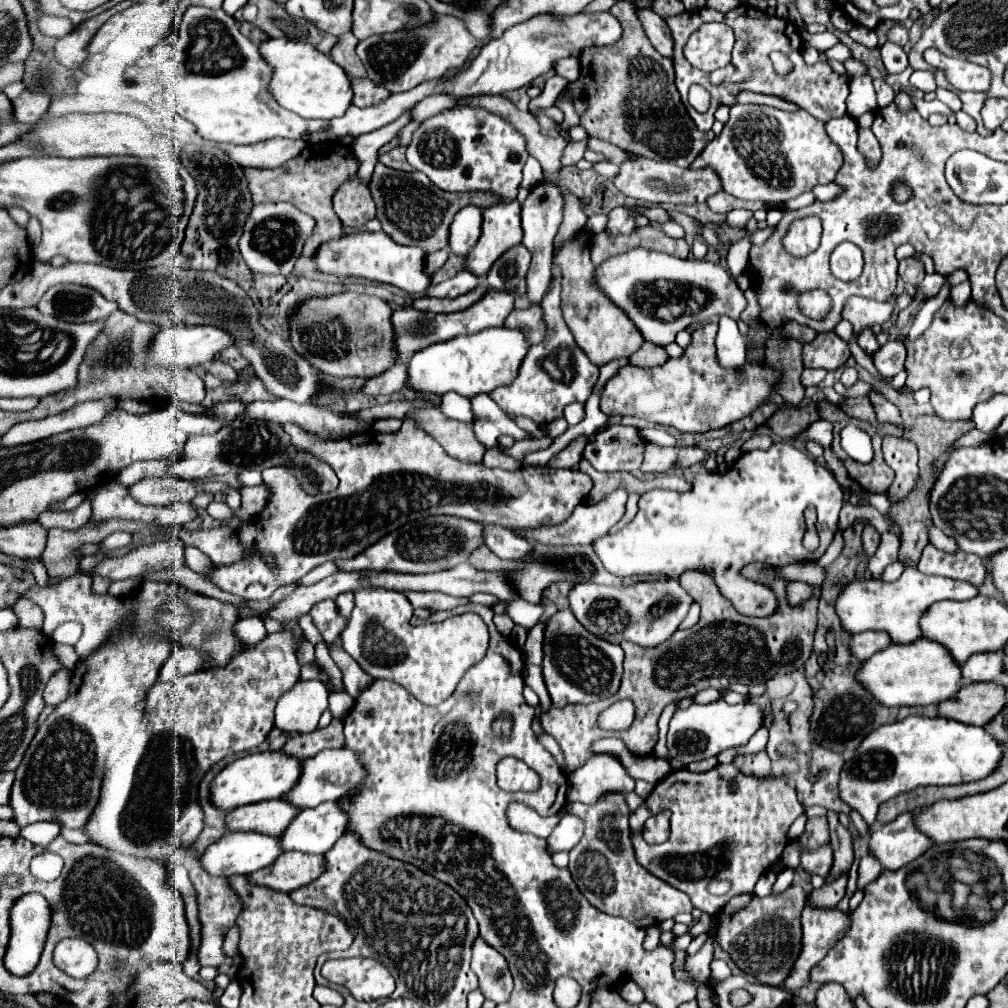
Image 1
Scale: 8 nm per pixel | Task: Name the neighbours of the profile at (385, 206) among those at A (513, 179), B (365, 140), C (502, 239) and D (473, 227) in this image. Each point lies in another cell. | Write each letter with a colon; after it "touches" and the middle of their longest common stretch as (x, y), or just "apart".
A: touches (453, 191)
B: touches (372, 172)
C: touches (491, 205)
D: touches (455, 215)

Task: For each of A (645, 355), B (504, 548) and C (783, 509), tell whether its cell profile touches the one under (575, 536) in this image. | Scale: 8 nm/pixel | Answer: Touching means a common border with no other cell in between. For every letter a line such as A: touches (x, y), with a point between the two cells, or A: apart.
A: apart
B: touches (523, 537)
C: touches (599, 537)

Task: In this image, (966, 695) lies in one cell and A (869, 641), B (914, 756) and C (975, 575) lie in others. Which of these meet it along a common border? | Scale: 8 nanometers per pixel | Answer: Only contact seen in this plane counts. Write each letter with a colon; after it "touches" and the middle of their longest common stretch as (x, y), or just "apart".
A: apart
B: touches (960, 721)
C: apart

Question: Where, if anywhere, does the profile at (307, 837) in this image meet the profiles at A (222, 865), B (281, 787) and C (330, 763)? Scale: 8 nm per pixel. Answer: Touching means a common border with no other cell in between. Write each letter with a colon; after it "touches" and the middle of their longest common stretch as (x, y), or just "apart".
A: touches (281, 845)
B: apart
C: touches (319, 803)

